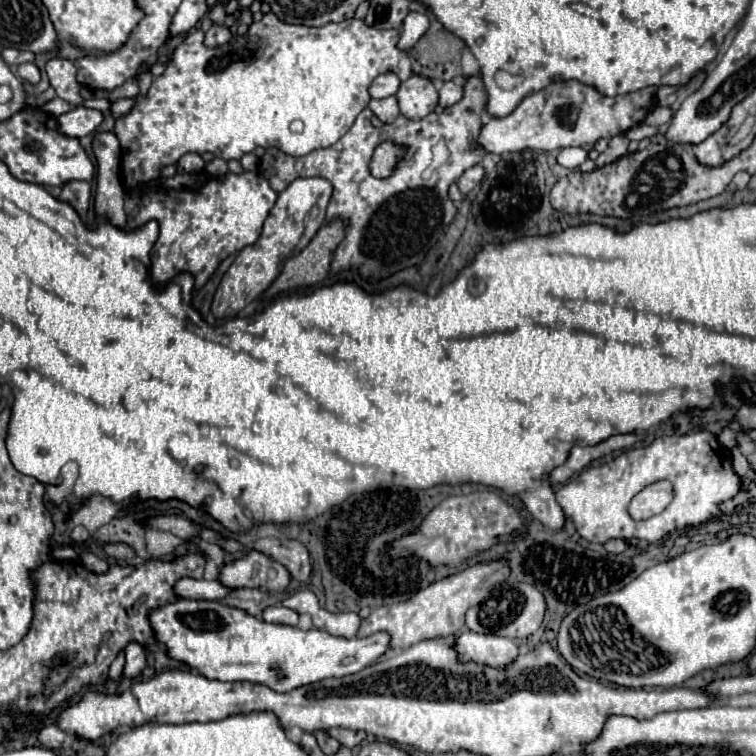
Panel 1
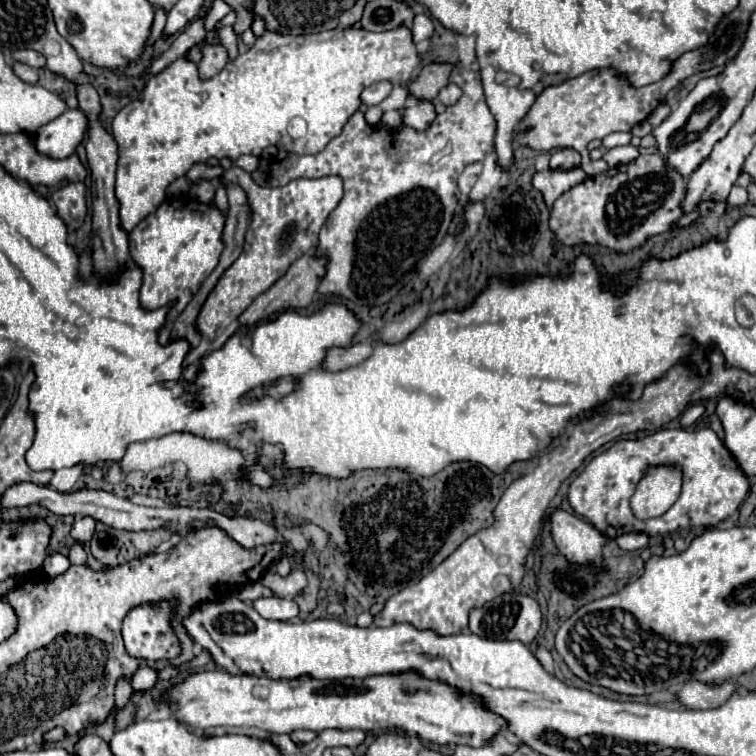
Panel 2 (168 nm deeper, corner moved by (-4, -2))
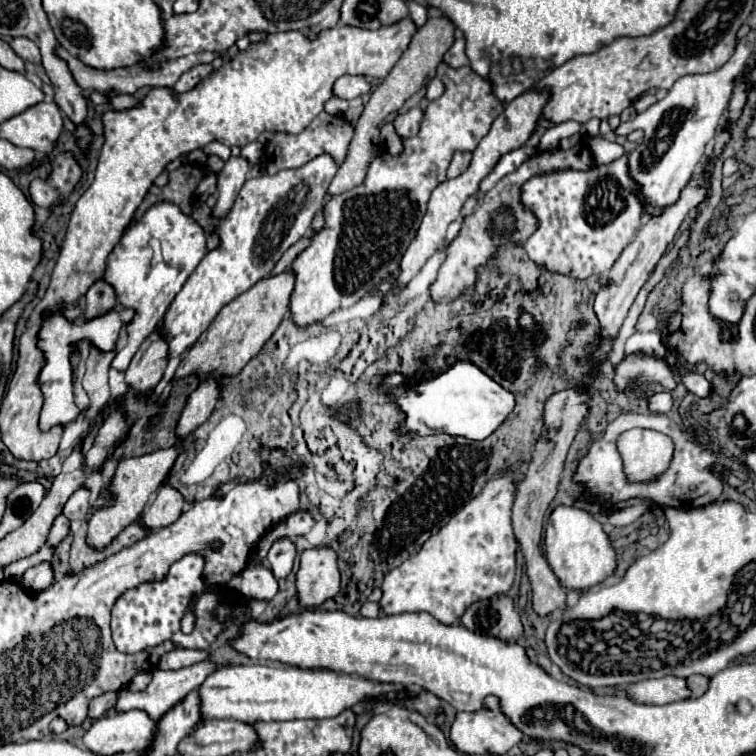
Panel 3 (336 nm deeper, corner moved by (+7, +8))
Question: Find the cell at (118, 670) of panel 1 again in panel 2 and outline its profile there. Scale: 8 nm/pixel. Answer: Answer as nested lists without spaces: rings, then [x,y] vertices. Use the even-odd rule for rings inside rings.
[[[121,677],[121,679],[117,681],[117,685],[115,685],[115,703],[117,703],[119,709],[129,701],[131,693],[133,693],[133,687],[131,687],[131,683],[129,683],[129,677]]]

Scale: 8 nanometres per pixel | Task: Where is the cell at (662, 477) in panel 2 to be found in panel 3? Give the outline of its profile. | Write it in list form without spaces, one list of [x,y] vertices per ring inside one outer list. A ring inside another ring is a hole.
[[[634,427],[618,437],[618,451],[630,481],[650,481],[668,467],[674,445],[664,433]]]

